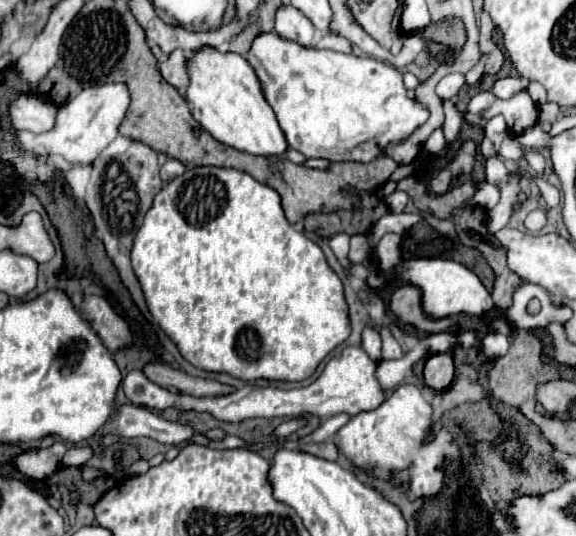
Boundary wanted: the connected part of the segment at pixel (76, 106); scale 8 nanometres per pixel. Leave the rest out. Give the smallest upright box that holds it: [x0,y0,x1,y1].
[17,84,129,166]

